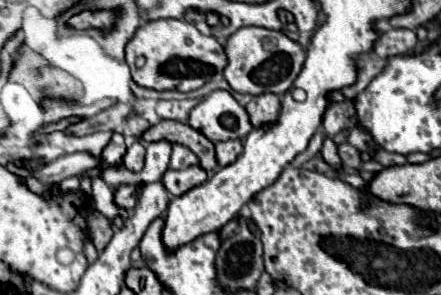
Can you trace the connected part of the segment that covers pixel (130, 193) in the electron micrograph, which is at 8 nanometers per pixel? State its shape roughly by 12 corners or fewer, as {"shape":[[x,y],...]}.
{"shape":[[122,185],[116,193],[116,205],[126,211],[136,207],[140,185]]}

